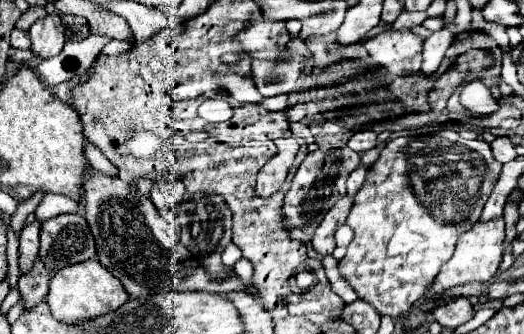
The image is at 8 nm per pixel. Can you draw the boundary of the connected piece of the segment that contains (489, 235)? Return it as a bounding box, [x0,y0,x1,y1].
[435,219,505,289]

